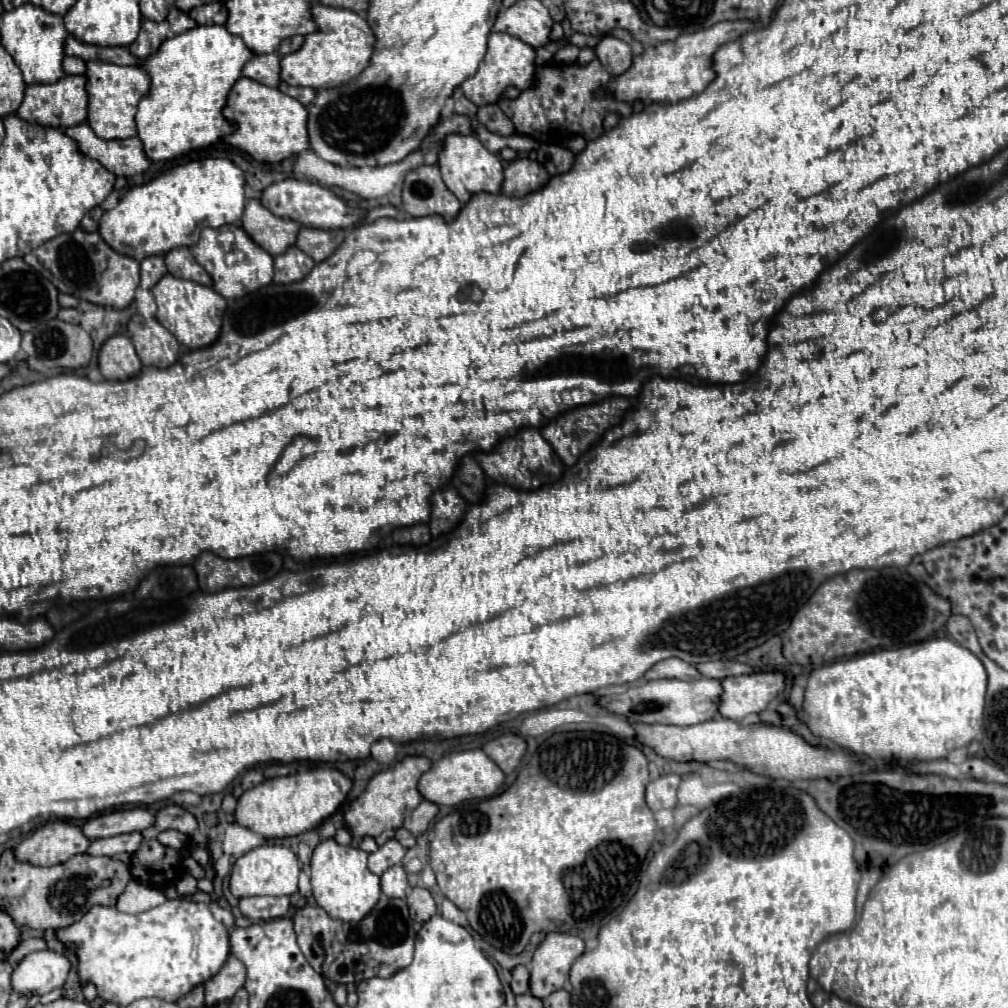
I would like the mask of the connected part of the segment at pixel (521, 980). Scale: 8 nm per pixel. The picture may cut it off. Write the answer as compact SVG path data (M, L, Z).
M516 966L512 970L512 992L514 994L526 994L530 990L530 972L526 966Z

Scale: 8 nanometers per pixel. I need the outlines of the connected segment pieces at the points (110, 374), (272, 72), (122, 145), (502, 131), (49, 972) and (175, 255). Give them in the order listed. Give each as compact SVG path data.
M124 334L108 338L98 356L100 372L106 380L128 380L142 370L142 362L134 350L134 344Z
M258 54L244 66L244 76L252 78L264 86L280 86L280 56L278 54Z
M80 124L66 130L68 136L72 136L80 150L96 158L100 164L104 164L110 172L116 176L134 176L142 174L150 168L150 160L144 152L140 138L126 138L126 140L102 140L98 138L88 124Z
M496 104L480 106L478 108L478 122L484 124L494 134L500 134L500 136L514 134L514 124L510 122L510 118Z
M40 950L26 956L14 970L12 986L18 994L46 994L64 986L72 964L64 954L54 950Z
M174 248L174 250L170 250L164 256L164 260L166 260L166 268L168 268L168 272L172 276L184 278L184 280L192 280L192 282L202 284L202 286L212 286L212 278L194 260L194 256L190 254L188 248Z

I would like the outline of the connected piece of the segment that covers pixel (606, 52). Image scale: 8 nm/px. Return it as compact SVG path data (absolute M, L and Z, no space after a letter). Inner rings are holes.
M602 38L596 46L596 56L612 76L620 76L632 66L632 50L618 38Z

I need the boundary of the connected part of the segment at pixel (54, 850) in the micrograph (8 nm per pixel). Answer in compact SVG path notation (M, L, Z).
M52 820L24 838L14 852L18 860L38 866L54 866L86 852L88 846L90 838L84 836L80 826L66 820Z

